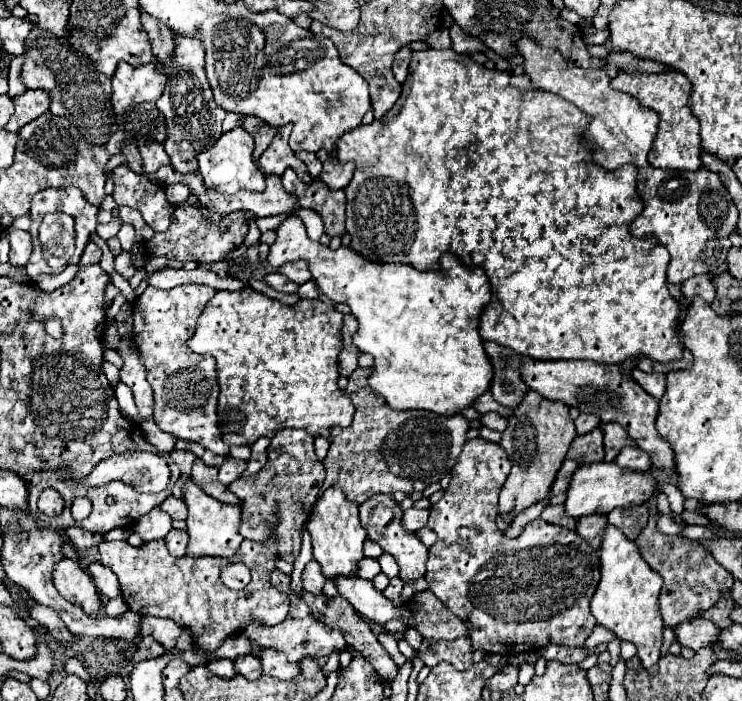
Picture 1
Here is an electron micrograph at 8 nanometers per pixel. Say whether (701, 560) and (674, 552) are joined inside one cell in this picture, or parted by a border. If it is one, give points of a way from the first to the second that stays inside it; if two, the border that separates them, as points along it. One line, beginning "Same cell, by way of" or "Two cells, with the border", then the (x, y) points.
Same cell, by way of (686, 561)

